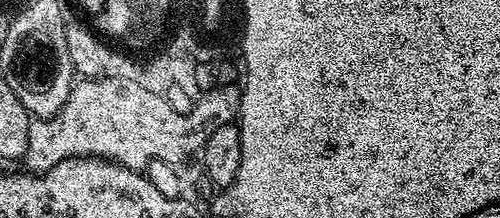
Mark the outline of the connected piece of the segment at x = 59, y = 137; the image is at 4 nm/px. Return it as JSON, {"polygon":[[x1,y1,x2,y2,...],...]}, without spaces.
{"polygon":[[112,76,102,82,99,78,91,78,88,82,76,81,69,92,69,100,52,118,36,118,29,128,29,148,24,152,22,161,27,162,26,169,33,174,44,174,61,160,70,158,106,158,130,170,142,171,149,160,165,161,180,164,186,158,191,158,202,151,209,136,217,128,225,125,223,122,179,122,174,116,159,118,151,111,157,103,153,95,146,98,142,95,143,88,137,82,130,82,120,76]]}

